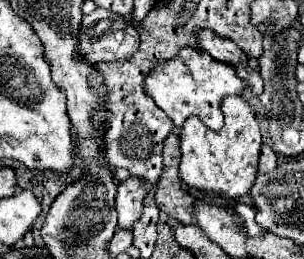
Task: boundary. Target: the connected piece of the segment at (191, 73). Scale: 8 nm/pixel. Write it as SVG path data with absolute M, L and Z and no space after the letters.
M185 47L177 57L165 61L155 71L149 73L145 81L145 91L155 99L157 107L161 107L175 123L175 129L181 129L189 117L199 117L207 127L219 131L223 127L221 101L229 95L241 95L247 89L247 81L243 81L233 65L223 61L215 61L209 53L201 49Z

